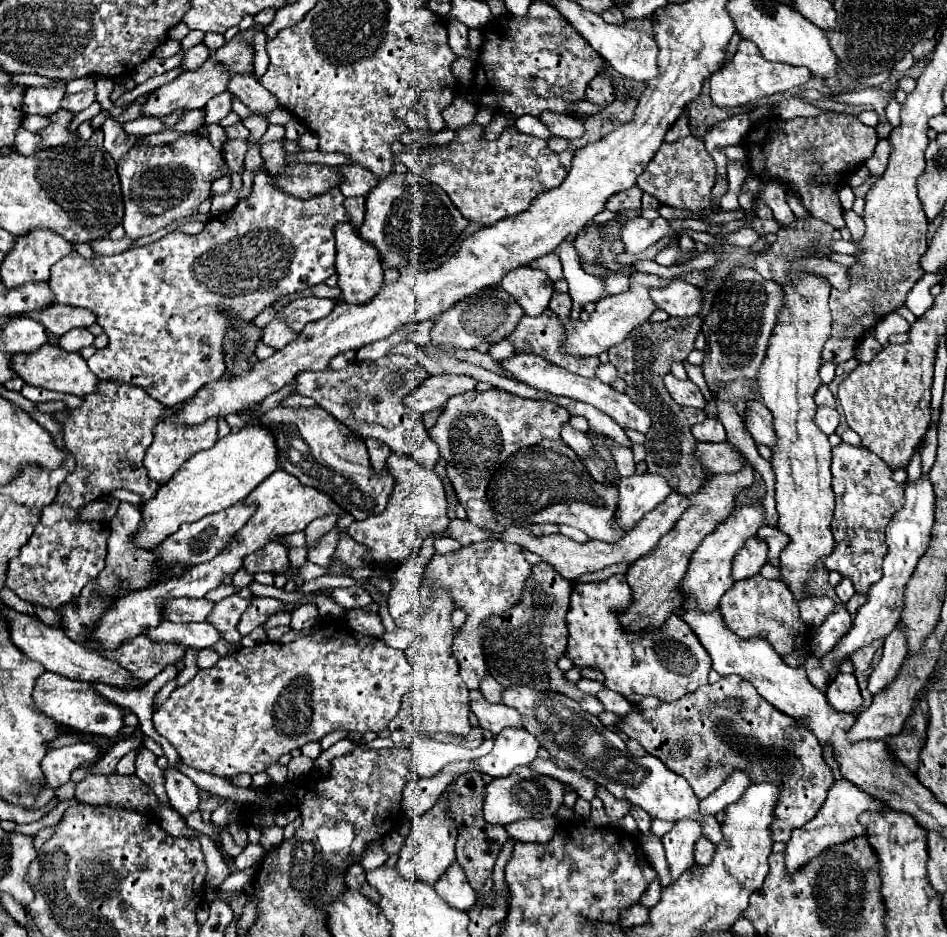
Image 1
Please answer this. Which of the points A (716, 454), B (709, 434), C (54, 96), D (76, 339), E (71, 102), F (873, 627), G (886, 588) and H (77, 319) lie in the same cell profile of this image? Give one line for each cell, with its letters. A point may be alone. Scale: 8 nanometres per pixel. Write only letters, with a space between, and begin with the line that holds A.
A
B
C
D
E
F G
H

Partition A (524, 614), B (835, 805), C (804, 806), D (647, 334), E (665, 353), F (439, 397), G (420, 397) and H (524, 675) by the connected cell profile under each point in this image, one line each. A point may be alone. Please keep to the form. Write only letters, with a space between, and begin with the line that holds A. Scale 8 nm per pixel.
A H
B
C
D E
F G

